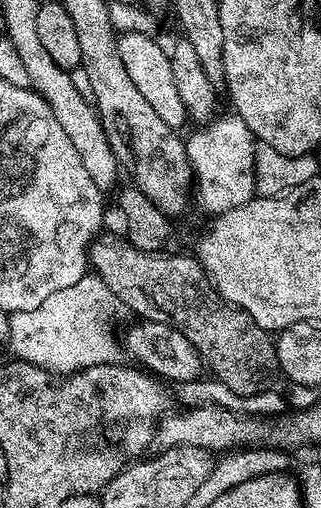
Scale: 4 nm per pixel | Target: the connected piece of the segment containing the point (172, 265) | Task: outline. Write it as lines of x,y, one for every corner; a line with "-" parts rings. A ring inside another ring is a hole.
101,234
88,247
88,262
91,271
100,276
102,282
106,282
113,297
119,303
121,300
130,311
137,312
137,317
159,318
180,330
193,343
207,371
212,371
234,395
256,396
271,382
272,375
277,375
276,345
273,337
242,309
221,300
195,255
175,256
172,250
147,253
146,250
138,250
138,246
134,246
123,235

